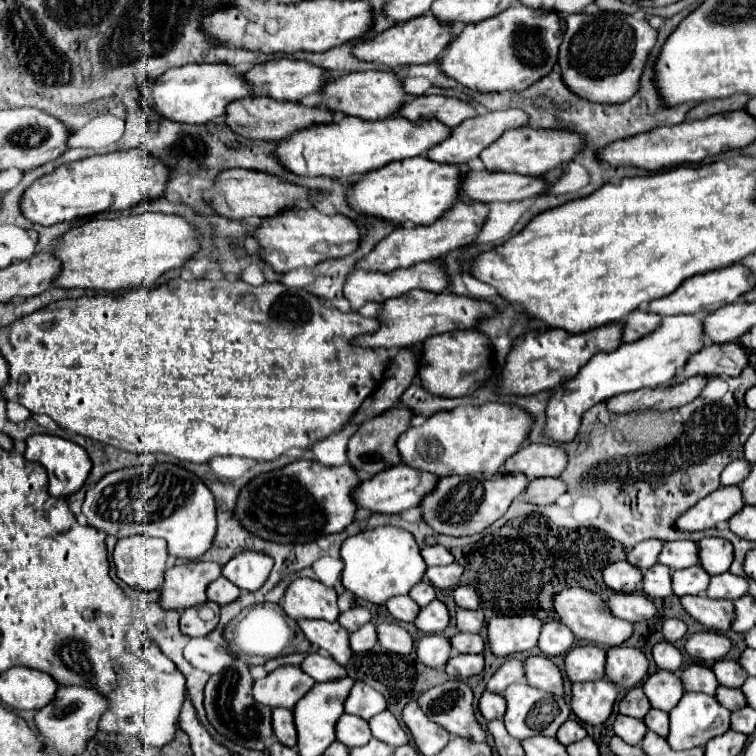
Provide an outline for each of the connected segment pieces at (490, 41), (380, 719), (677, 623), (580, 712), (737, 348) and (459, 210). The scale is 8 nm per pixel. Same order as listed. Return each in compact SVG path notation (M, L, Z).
M516 4L484 22L466 24L440 56L440 72L476 92L520 92L554 68L560 42L562 20L558 14L536 16L536 10Z
M388 710L376 714L368 724L370 724L372 736L374 736L376 740L382 740L382 742L386 742L386 744L390 744L390 746L394 746L394 748L396 748L396 746L404 746L404 744L408 742L406 732L400 728L398 720L396 720Z
M666 620L662 624L662 634L666 642L676 642L686 636L686 624L682 620Z
M608 680L572 684L572 712L590 726L604 724L618 698L618 688Z
M710 344L688 360L684 374L676 376L674 384L680 384L692 376L738 376L746 364L748 354L740 344Z
M458 200L456 206L452 206L452 210L448 210L448 214L442 214L434 224L430 226L400 226L396 228L392 234L388 234L384 240L380 240L380 244L376 244L376 248L360 258L356 262L358 270L368 270L368 272L392 272L396 268L410 268L422 260L432 260L432 258L440 258L446 256L452 250L458 250L462 246L468 246L476 240L478 232L482 230L482 224L488 216L488 206L482 202L462 202Z

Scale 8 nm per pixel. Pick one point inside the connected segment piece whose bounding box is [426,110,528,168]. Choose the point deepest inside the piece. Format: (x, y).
(466, 141)

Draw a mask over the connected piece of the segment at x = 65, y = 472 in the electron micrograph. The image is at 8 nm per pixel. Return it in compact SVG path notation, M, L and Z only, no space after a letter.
M34 434L32 438L26 440L26 452L24 452L26 460L38 462L46 468L50 484L48 484L48 492L54 498L68 498L74 492L78 492L82 488L82 484L86 482L90 470L92 470L92 462L86 454L84 448L80 448L74 442L68 442L64 438L58 436L50 436L50 434Z

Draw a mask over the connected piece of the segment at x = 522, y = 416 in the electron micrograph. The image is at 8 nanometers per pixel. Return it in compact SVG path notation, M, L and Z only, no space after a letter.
M488 402L482 406L458 406L450 412L436 412L400 434L396 448L406 466L440 476L496 474L500 466L518 452L526 440L532 418L518 406Z

